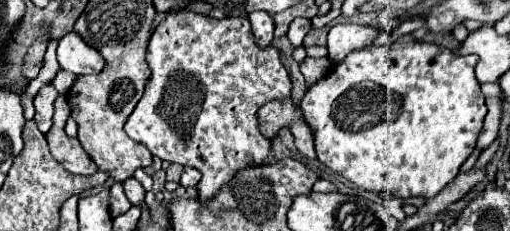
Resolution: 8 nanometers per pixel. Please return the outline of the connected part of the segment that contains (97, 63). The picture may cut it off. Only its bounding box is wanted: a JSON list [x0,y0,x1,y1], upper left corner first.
[57,31,105,75]

